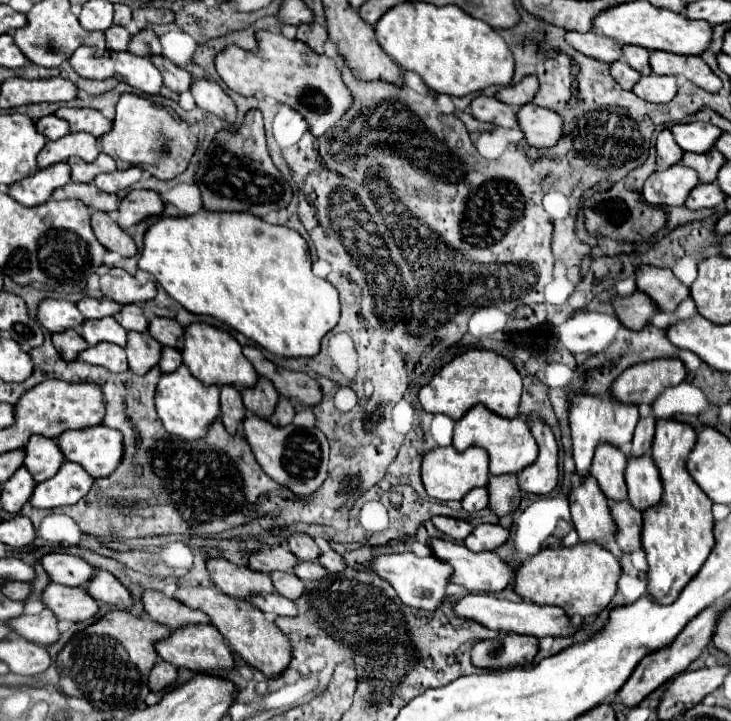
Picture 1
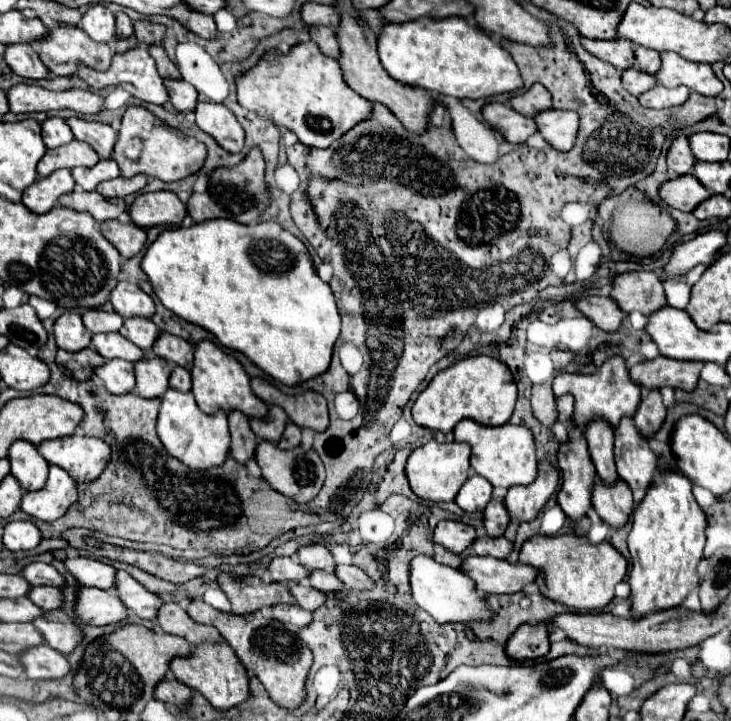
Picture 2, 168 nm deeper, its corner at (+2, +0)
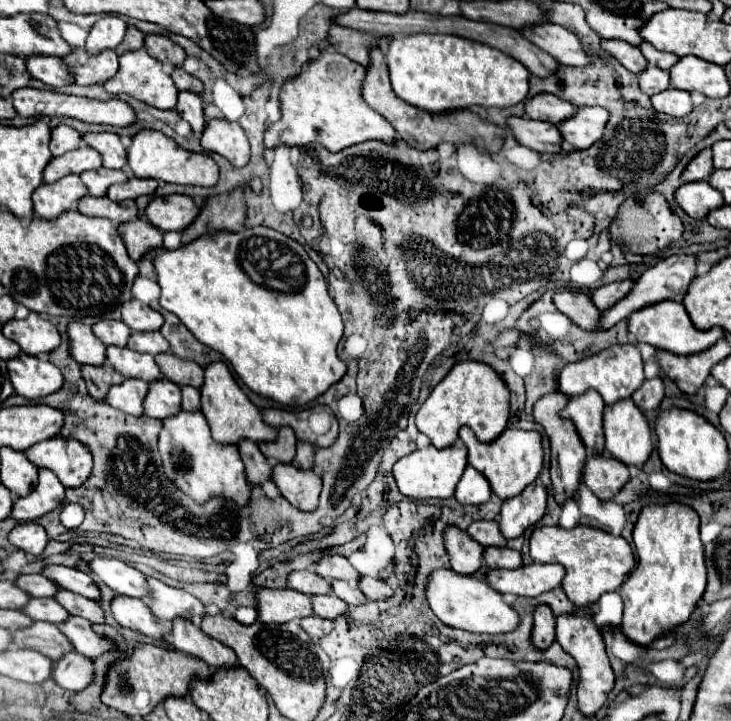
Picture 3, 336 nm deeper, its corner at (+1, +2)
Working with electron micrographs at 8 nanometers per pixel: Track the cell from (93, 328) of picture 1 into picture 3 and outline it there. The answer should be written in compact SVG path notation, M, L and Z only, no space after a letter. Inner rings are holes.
M107 348L107 362L123 378L137 378L145 382L155 382L161 378L159 366L151 356L131 352L129 348Z

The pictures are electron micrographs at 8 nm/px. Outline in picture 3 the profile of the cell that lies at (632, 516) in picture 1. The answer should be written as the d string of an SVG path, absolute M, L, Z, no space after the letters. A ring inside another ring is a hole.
M589 454L583 466L583 484L599 500L611 500L629 480L629 470L623 462L607 454Z

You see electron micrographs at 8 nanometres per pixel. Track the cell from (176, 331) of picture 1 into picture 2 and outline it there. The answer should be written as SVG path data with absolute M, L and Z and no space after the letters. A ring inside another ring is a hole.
M160 332L158 340L154 342L152 346L152 352L160 358L166 358L168 362L174 362L178 366L184 366L190 370L192 366L192 344L188 344L184 338L180 336L174 336L174 334L168 334L168 332Z

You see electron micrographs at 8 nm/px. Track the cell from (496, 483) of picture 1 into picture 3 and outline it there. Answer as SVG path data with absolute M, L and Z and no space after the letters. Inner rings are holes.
M479 520L479 522L473 522L469 528L467 528L467 534L477 540L481 546L489 548L489 546L499 546L499 548L505 548L507 546L507 540L501 536L499 528L497 528L497 522L495 520Z

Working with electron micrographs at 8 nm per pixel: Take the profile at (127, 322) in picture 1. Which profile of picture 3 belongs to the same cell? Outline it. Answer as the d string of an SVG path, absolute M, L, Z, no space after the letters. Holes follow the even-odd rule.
M133 332L129 340L129 348L141 354L151 354L151 356L171 352L169 342L161 336L161 332Z

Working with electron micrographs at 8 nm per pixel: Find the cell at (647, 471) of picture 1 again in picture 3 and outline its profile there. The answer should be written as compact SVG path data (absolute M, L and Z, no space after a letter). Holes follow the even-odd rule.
M631 398L605 406L603 432L605 450L623 464L641 468L653 450L651 428Z

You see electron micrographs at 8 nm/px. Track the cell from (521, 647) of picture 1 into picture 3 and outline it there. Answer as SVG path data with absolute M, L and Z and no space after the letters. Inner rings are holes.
M541 604L535 610L535 626L531 640L539 650L547 650L555 640L555 614L547 604Z

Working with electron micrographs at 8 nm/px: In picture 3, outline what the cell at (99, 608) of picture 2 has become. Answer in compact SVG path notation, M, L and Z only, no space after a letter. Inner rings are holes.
M117 596L111 602L111 610L113 610L113 618L121 626L131 628L135 632L141 632L141 634L145 634L149 638L165 640L167 634L169 634L169 630L155 620L155 616L149 610L149 606L143 600L139 600L139 598Z

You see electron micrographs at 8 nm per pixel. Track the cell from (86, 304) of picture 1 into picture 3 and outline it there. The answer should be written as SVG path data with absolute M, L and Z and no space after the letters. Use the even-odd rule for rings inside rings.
M101 320L93 326L93 332L105 346L119 346L119 348L125 348L131 336L131 328L127 328L127 324L117 320Z

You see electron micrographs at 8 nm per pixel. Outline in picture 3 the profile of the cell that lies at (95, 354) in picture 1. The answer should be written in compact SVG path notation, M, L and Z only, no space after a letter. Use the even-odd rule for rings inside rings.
M125 380L123 386L111 388L107 394L107 404L129 416L143 416L143 400L147 396L147 388L149 384L143 384L143 380Z

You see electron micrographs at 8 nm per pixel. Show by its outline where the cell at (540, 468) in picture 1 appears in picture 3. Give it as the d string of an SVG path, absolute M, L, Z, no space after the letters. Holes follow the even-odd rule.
M531 484L531 488L523 490L523 496L515 496L515 500L505 500L497 518L501 534L509 538L519 538L529 526L537 524L545 514L547 492L539 484Z

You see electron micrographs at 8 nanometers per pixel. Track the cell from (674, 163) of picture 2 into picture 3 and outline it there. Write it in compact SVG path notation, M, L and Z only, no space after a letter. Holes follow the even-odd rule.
M705 148L701 154L697 154L689 166L685 168L685 172L681 174L683 182L701 182L701 180L709 180L713 172L713 154L711 148Z

